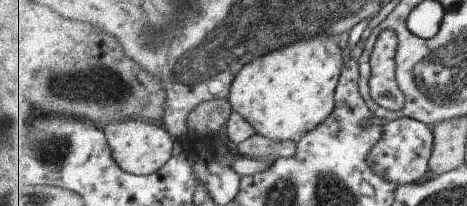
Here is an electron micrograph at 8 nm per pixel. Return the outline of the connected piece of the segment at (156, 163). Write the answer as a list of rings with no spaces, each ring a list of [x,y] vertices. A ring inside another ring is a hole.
[[[141,119],[108,123],[104,125],[104,131],[109,140],[109,146],[113,149],[113,156],[127,172],[136,175],[154,175],[165,168],[165,164],[173,158],[175,152],[174,136],[167,128],[154,122],[143,122]]]

